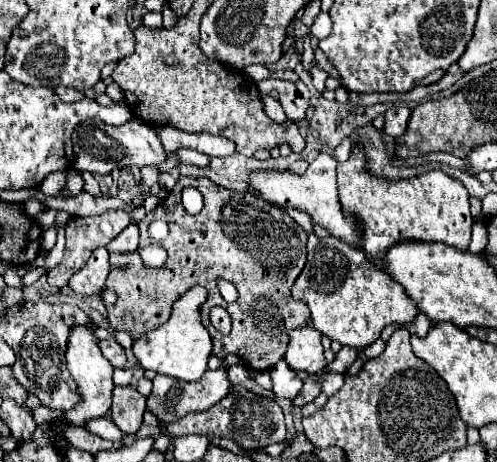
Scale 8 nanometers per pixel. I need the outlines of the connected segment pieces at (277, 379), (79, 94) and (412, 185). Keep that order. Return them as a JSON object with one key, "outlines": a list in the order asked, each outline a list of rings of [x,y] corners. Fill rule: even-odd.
{"outlines":[[[[281,360],[271,370],[271,380],[273,380],[273,394],[277,398],[289,398],[289,400],[293,400],[299,394],[301,386],[303,386],[301,378],[287,366],[285,360]]],[[[55,88],[57,90],[57,96],[61,98],[61,100],[65,100],[65,102],[75,102],[75,100],[81,100],[81,98],[85,98],[85,94],[83,94],[83,90],[75,90],[75,88]]],[[[355,146],[351,158],[337,168],[337,184],[341,210],[357,218],[363,228],[361,248],[371,260],[381,262],[391,246],[405,240],[443,242],[457,250],[467,250],[473,218],[469,214],[469,192],[459,180],[449,178],[441,170],[433,170],[413,180],[389,182],[367,174],[365,164],[363,148]]]]}

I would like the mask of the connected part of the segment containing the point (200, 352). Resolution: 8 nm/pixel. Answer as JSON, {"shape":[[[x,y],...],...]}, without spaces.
{"shape":[[[201,286],[187,290],[187,294],[173,304],[173,314],[165,324],[161,324],[151,332],[141,334],[141,338],[133,342],[133,354],[145,370],[155,370],[159,374],[173,376],[185,382],[195,382],[205,374],[207,358],[211,356],[211,336],[201,324],[199,304],[203,300],[205,290]]]}

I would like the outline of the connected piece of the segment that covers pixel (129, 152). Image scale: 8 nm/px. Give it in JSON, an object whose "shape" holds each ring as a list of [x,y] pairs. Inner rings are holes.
{"shape":[[[97,118],[85,120],[73,132],[73,150],[75,150],[73,168],[79,172],[87,170],[93,174],[111,174],[117,168],[123,170],[131,166],[159,168],[167,160],[167,152],[155,128],[149,126],[147,122],[141,122],[139,118],[131,118],[123,126],[109,126]]]}

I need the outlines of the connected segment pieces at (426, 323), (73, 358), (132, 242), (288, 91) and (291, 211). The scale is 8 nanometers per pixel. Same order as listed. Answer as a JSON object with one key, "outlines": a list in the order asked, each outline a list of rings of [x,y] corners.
{"outlines":[[[[417,314],[415,316],[415,320],[411,322],[411,324],[405,324],[403,328],[407,328],[409,330],[409,334],[415,334],[415,336],[427,336],[427,332],[429,332],[429,328],[431,328],[431,320],[425,316],[425,314]]],[[[73,326],[71,328],[69,340],[67,340],[65,360],[67,360],[67,370],[71,372],[71,376],[79,384],[81,404],[77,404],[77,408],[73,408],[69,412],[57,412],[57,410],[53,410],[49,412],[49,415],[36,415],[36,409],[33,409],[32,415],[37,427],[40,425],[45,426],[47,420],[59,416],[65,416],[71,424],[81,426],[85,420],[105,416],[109,412],[109,408],[111,408],[111,392],[113,392],[111,374],[113,374],[113,366],[109,366],[109,362],[103,358],[101,350],[99,350],[99,338],[93,334],[91,328],[87,328],[87,326]]],[[[135,224],[127,226],[117,238],[107,244],[109,252],[133,252],[139,248],[139,228]]],[[[267,78],[257,82],[257,88],[263,92],[271,92],[273,88],[281,92],[279,102],[291,122],[299,122],[305,118],[305,112],[309,108],[309,90],[303,82],[287,82],[287,80],[275,80]]],[[[280,207],[283,211],[287,212],[293,220],[297,222],[306,232],[309,232],[313,229],[313,223],[307,214],[301,212],[295,208],[291,207]]]]}

